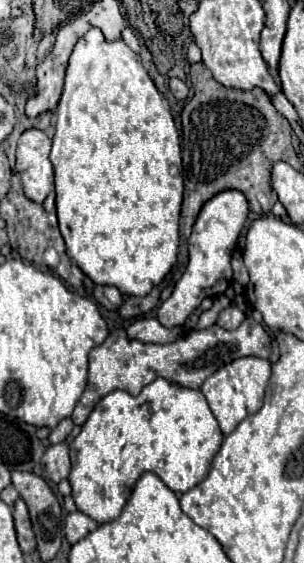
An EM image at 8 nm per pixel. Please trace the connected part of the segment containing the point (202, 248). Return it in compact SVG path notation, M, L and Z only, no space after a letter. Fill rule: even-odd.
M223 190L215 194L211 200L205 202L201 208L191 236L189 236L189 264L179 282L173 288L173 294L159 306L157 310L157 320L165 328L175 328L183 326L187 316L203 302L203 298L215 298L221 296L229 284L231 284L231 254L237 244L237 238L243 230L243 224L247 220L249 206L247 198L239 190Z

